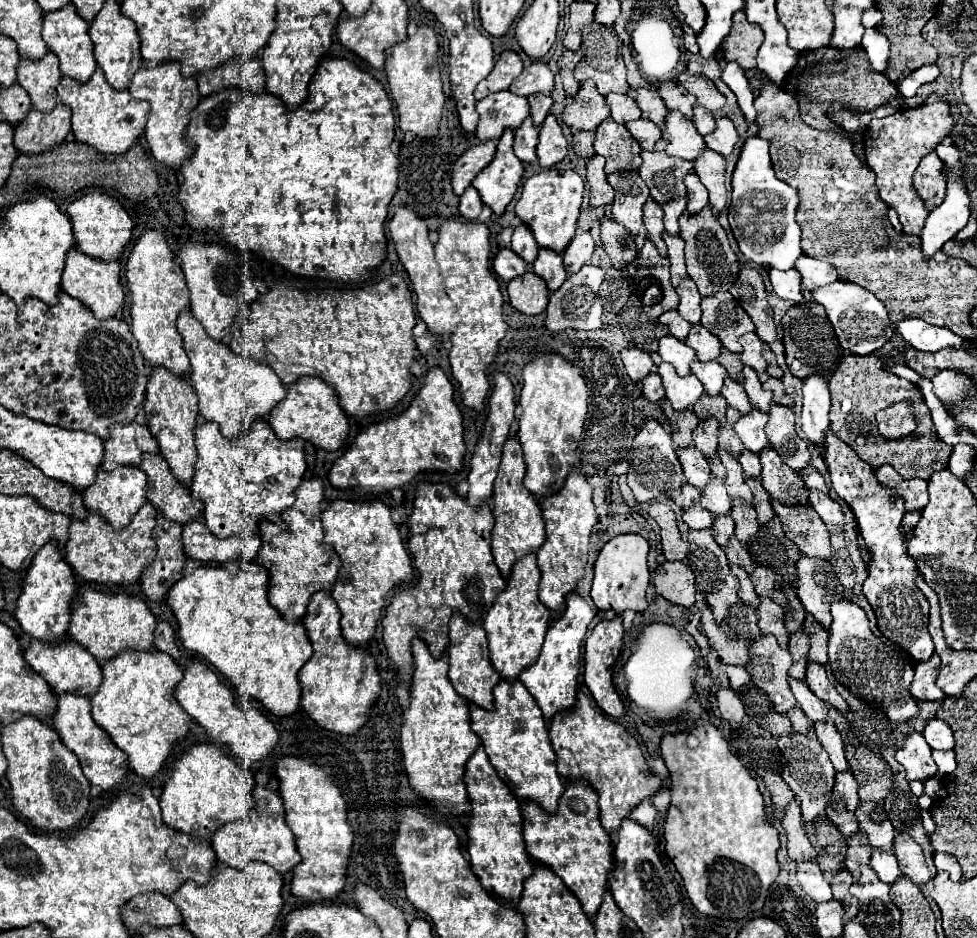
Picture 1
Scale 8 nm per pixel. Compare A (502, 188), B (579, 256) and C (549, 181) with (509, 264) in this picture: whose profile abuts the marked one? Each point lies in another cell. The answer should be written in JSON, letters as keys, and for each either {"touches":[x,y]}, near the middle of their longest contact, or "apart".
{"A":"apart","B":"apart","C":"apart"}

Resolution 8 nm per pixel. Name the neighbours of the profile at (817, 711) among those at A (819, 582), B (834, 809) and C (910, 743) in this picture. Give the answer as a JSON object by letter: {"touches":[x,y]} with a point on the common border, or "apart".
{"A":"apart","B":"apart","C":"apart"}

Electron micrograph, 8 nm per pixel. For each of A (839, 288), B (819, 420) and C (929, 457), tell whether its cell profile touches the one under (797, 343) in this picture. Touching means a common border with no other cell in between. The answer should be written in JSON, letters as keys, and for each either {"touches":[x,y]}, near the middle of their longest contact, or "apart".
{"A":{"touches":[831,325]},"B":{"touches":[816,374]},"C":{"touches":[837,367]}}

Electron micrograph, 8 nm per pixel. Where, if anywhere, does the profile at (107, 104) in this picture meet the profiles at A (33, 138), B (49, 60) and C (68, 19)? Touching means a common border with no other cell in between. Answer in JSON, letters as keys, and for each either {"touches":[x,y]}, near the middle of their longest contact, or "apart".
{"A":{"touches":[70,112]},"B":{"touches":[56,89]},"C":{"touches":[79,80]}}

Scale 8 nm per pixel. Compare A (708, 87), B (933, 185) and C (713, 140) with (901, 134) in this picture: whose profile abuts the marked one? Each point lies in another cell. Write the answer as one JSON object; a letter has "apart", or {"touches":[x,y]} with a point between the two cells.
{"A":"apart","B":{"touches":[913,181]},"C":"apart"}

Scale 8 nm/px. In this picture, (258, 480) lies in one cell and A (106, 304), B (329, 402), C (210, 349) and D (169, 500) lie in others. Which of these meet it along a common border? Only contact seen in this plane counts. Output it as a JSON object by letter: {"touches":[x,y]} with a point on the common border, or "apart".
{"A":"apart","B":{"touches":[280,437]},"C":{"touches":[235,436]},"D":{"touches":[197,499]}}

